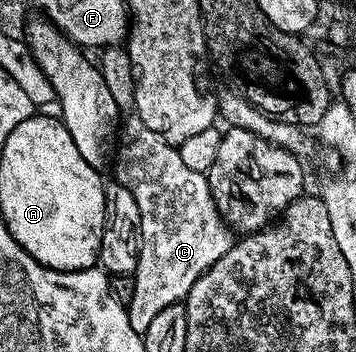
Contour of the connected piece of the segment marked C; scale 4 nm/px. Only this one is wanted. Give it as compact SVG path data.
M136 116L121 123L112 178L132 192L140 207L142 236L138 266L133 272L134 291L128 303L128 320L134 331L141 335L168 304L182 302L192 284L196 284L196 280L230 250L231 231L214 202L209 177L192 172L192 168L180 160L177 146L170 146Z

